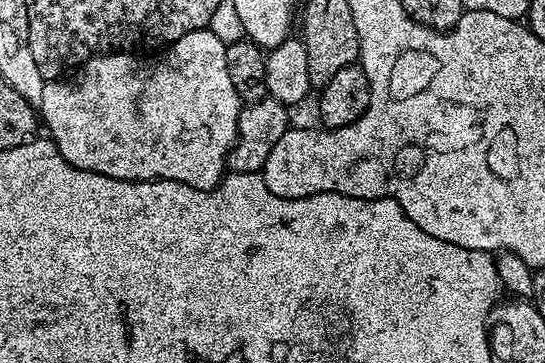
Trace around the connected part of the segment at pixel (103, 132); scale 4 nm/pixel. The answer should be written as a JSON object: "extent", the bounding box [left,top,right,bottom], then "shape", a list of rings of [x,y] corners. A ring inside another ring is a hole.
{"extent":[37,29,241,191],"shape":[[[204,29],[202,31],[194,31],[193,33],[185,33],[185,37],[181,37],[177,41],[173,41],[172,43],[168,43],[166,47],[162,48],[158,53],[151,53],[144,57],[139,53],[130,53],[130,52],[111,52],[107,55],[95,55],[91,59],[87,59],[86,62],[80,64],[79,70],[75,73],[76,77],[63,77],[58,80],[48,80],[44,82],[43,92],[41,93],[41,97],[39,98],[39,102],[37,104],[40,118],[44,123],[45,127],[48,127],[48,134],[52,139],[52,142],[55,144],[55,147],[61,153],[61,157],[65,157],[67,161],[69,161],[69,165],[73,165],[77,169],[81,169],[82,171],[87,172],[95,172],[101,173],[102,176],[113,177],[117,180],[125,180],[125,181],[133,181],[134,183],[150,183],[153,179],[164,179],[165,181],[177,181],[181,185],[189,185],[193,189],[201,189],[202,191],[209,191],[212,187],[216,187],[216,185],[221,182],[224,177],[225,172],[228,170],[227,165],[227,154],[231,152],[231,146],[235,144],[235,138],[239,135],[239,113],[241,110],[241,104],[239,102],[239,98],[237,97],[237,89],[233,89],[233,81],[229,77],[229,69],[225,69],[225,49],[227,48],[226,43],[222,43],[221,40],[217,38],[210,31],[210,29]]]}

